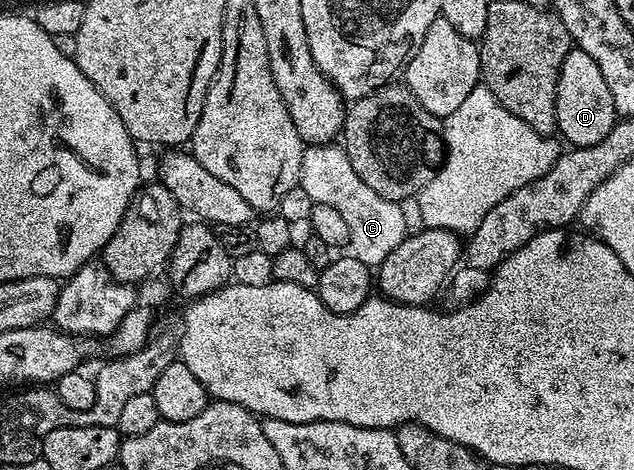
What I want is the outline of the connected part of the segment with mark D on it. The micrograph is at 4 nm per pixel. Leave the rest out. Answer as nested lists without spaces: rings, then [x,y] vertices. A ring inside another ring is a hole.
[[[578,48],[572,49],[560,69],[558,76],[558,96],[556,97],[556,129],[559,137],[569,147],[593,146],[615,128],[618,115],[614,108],[614,100],[610,97],[610,88],[606,88],[606,80],[602,80],[602,72],[586,52]]]

